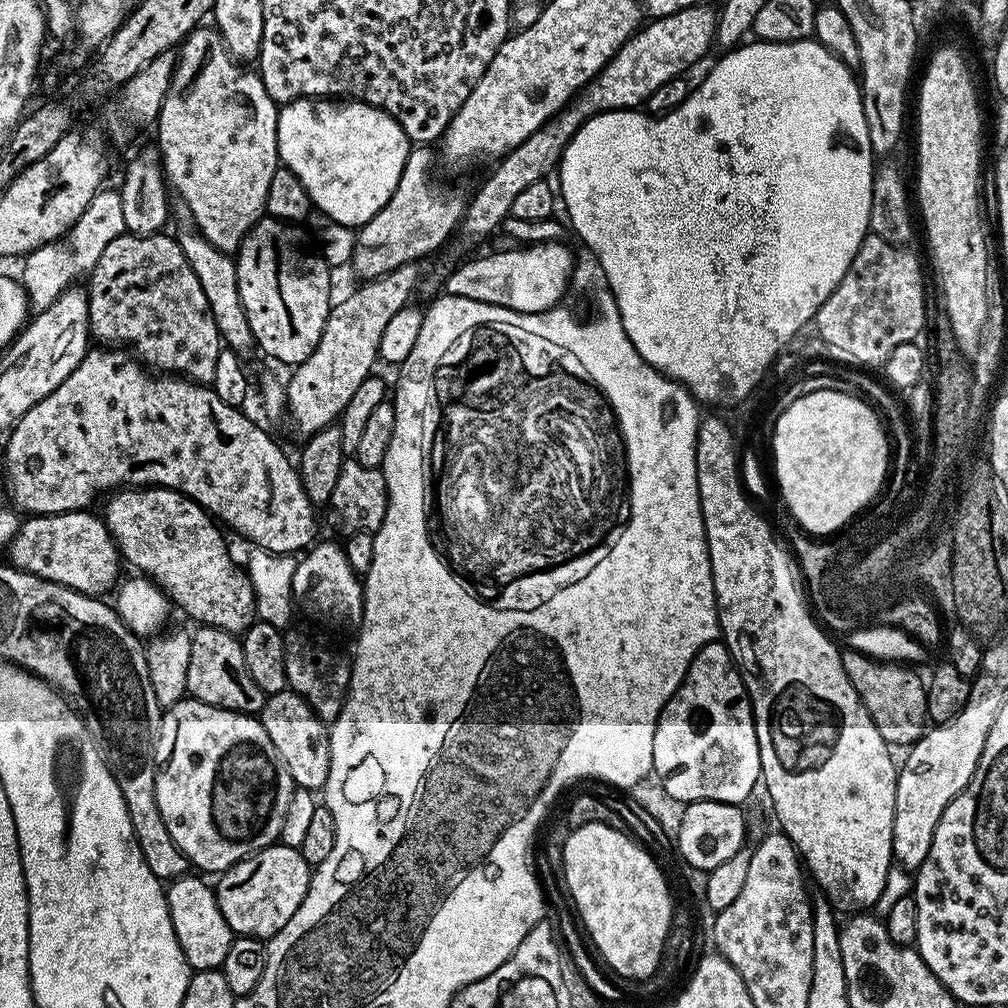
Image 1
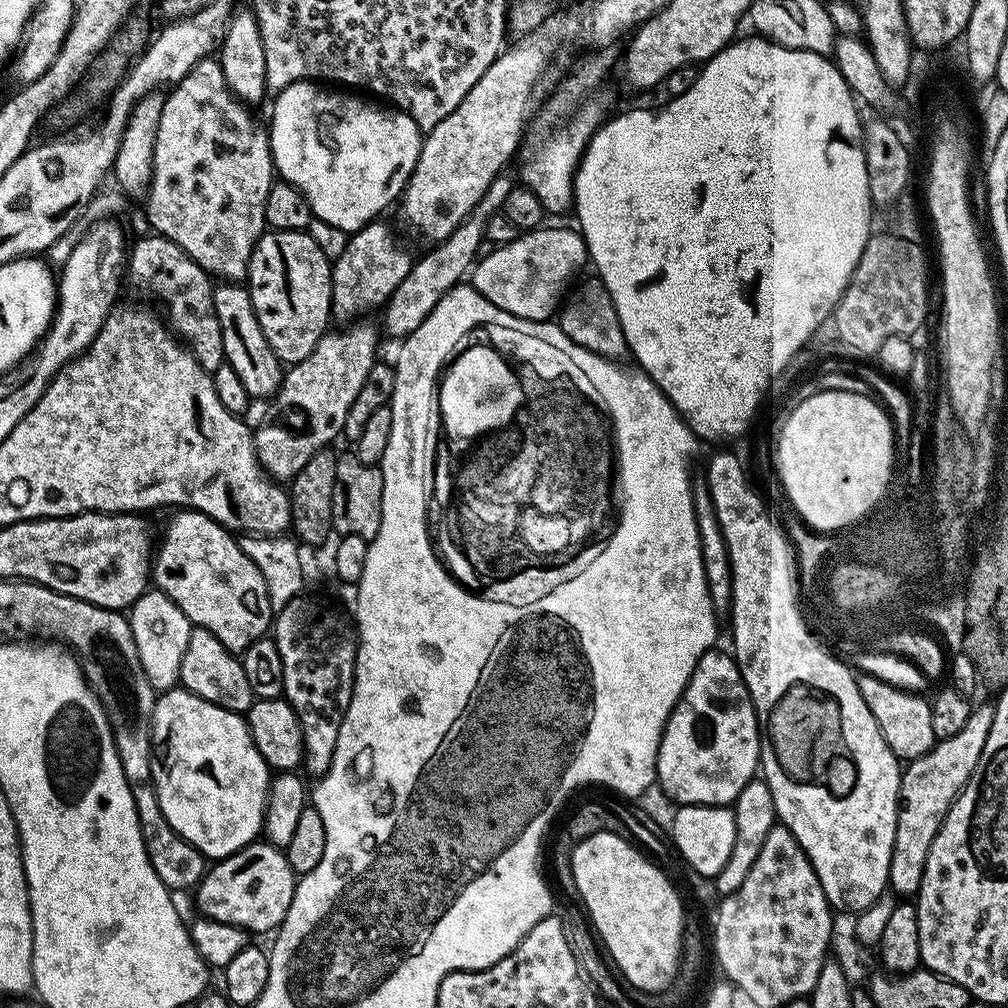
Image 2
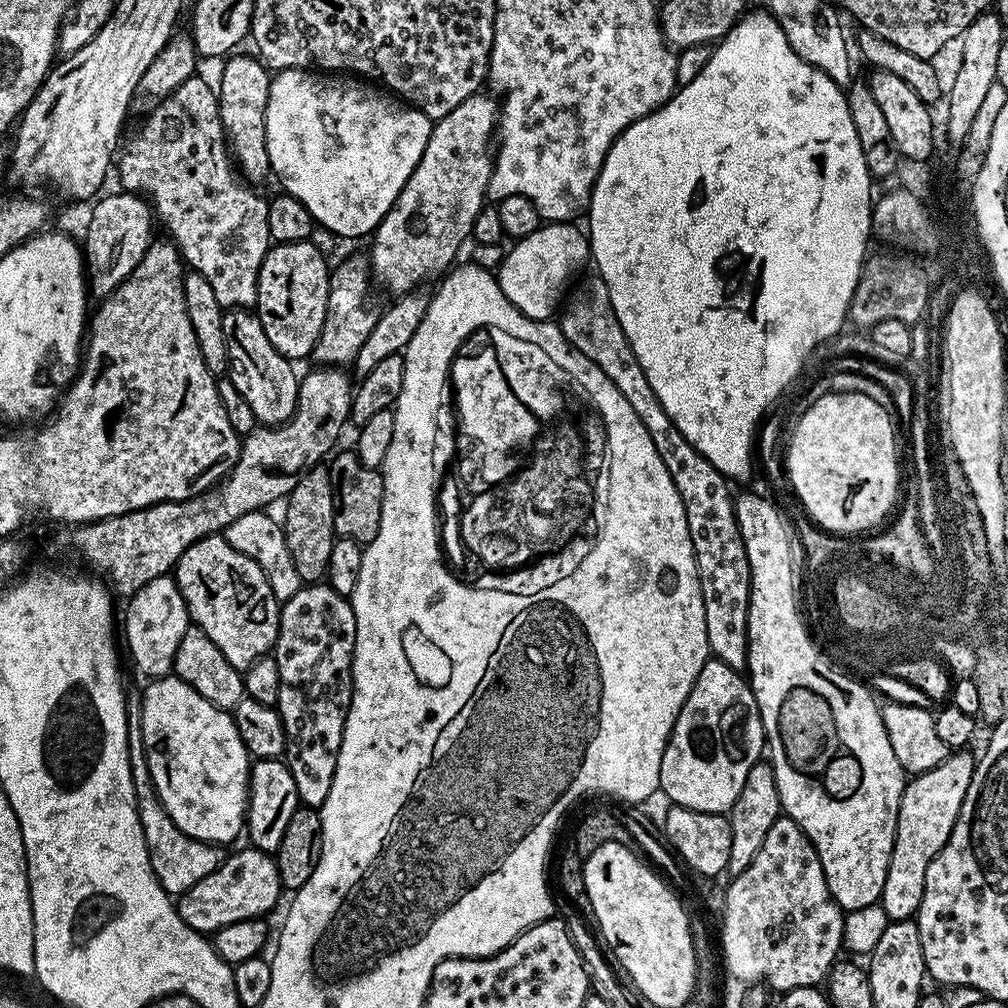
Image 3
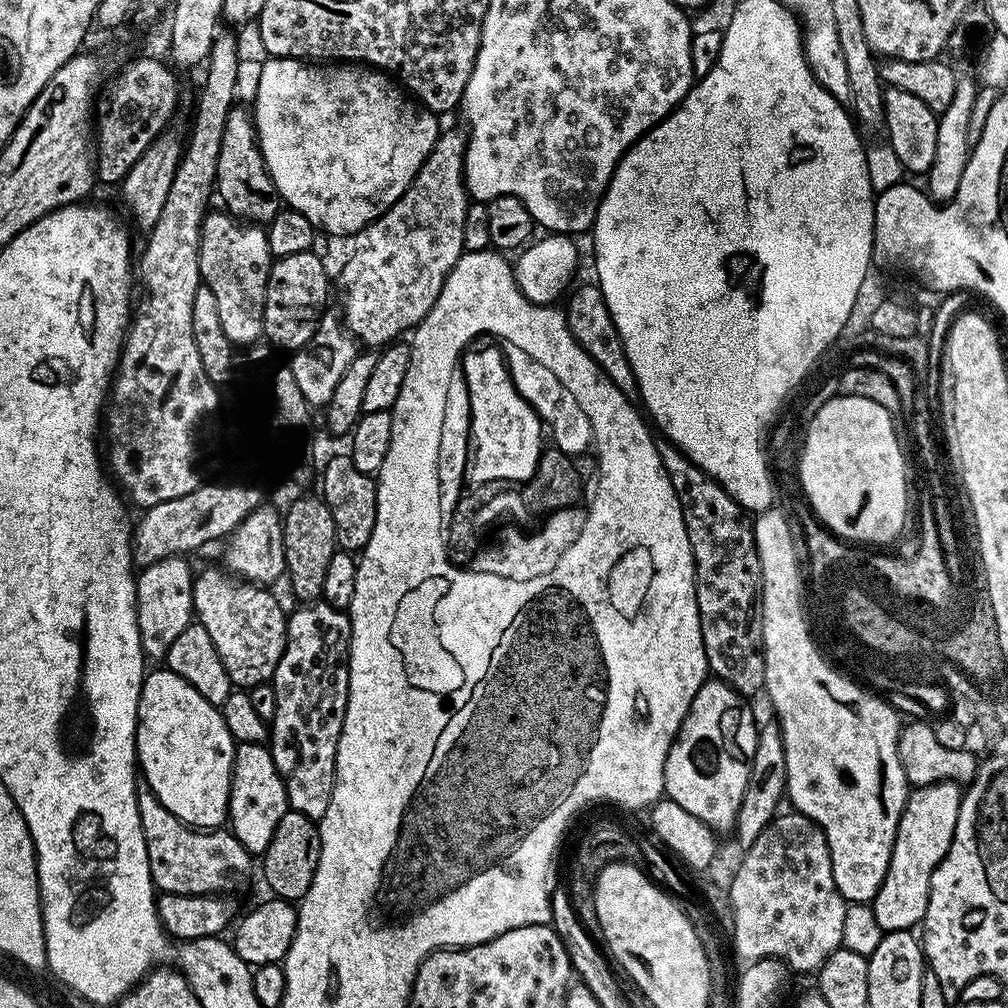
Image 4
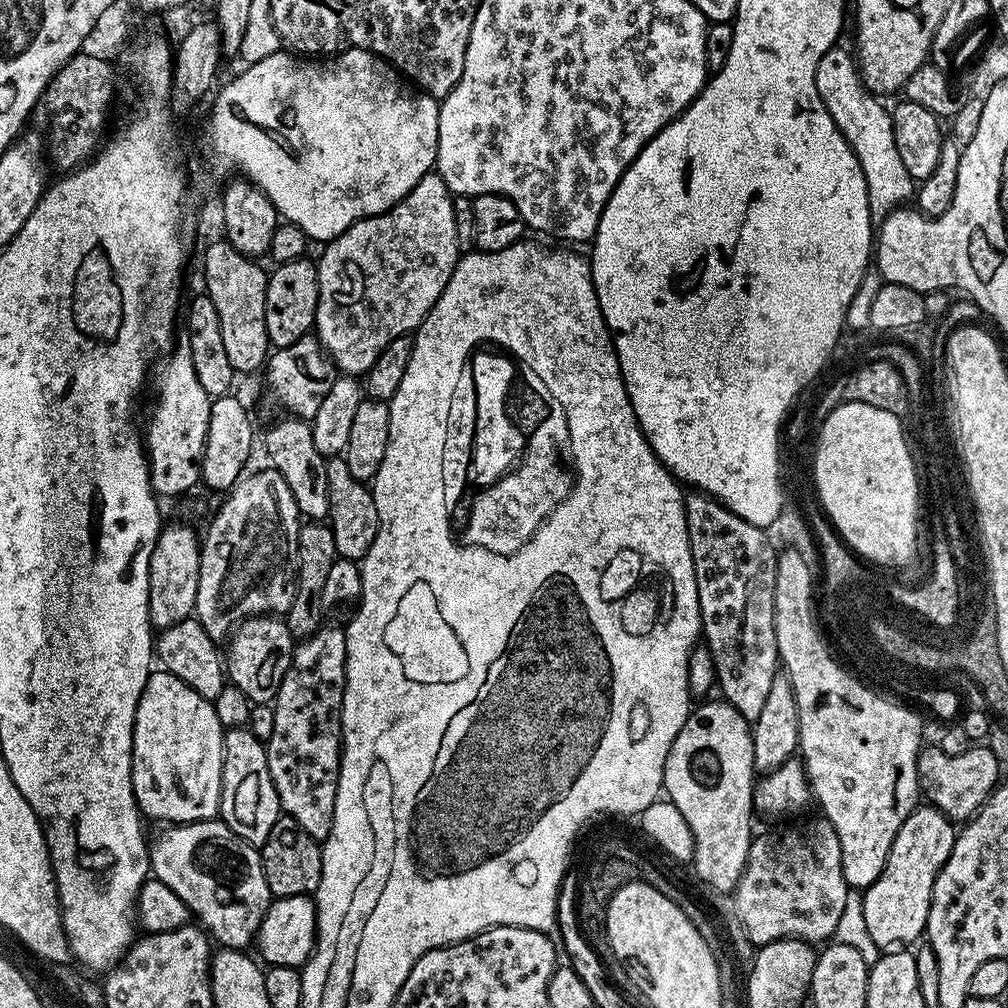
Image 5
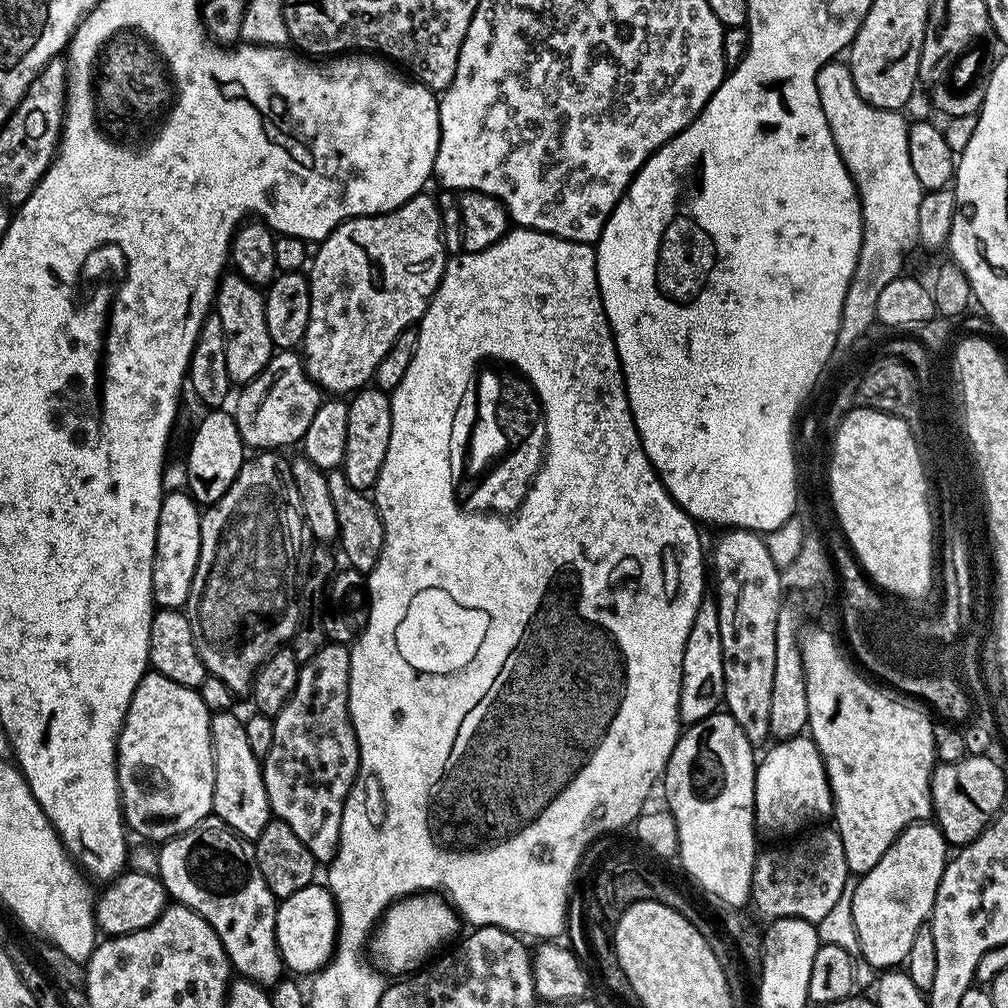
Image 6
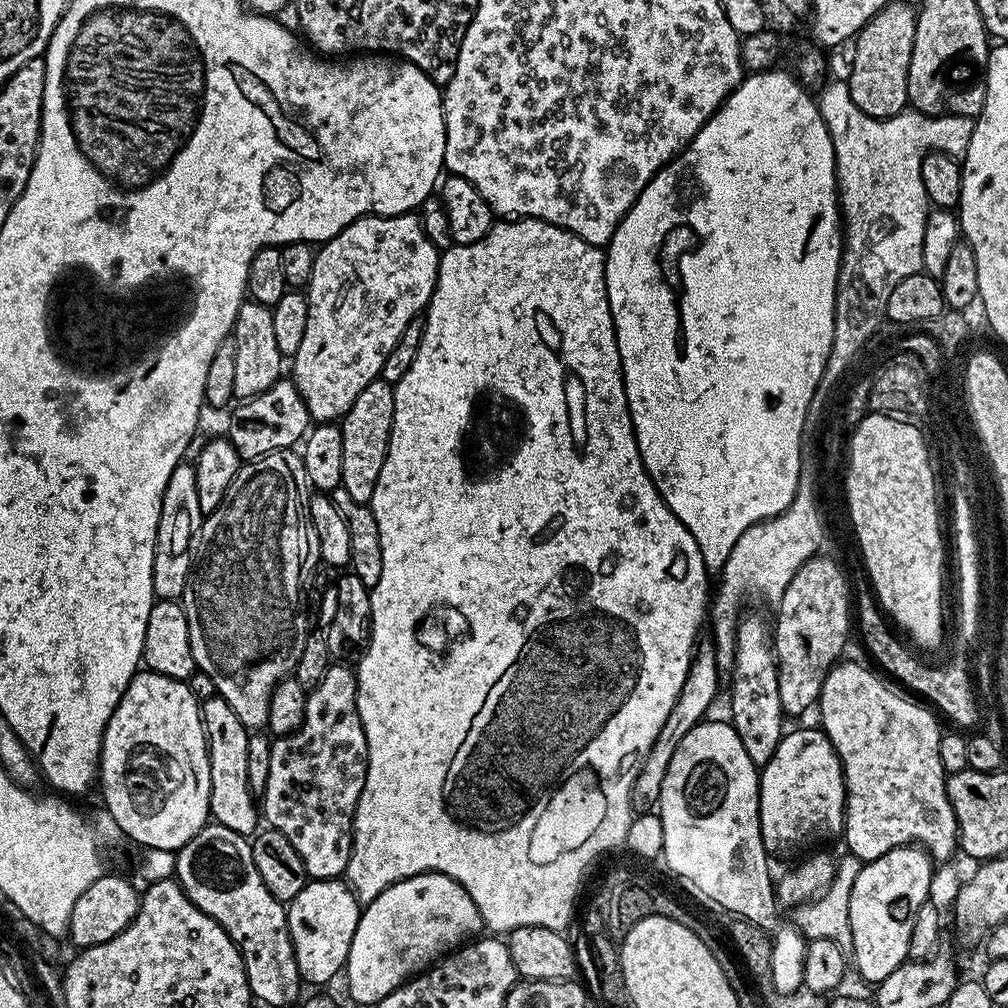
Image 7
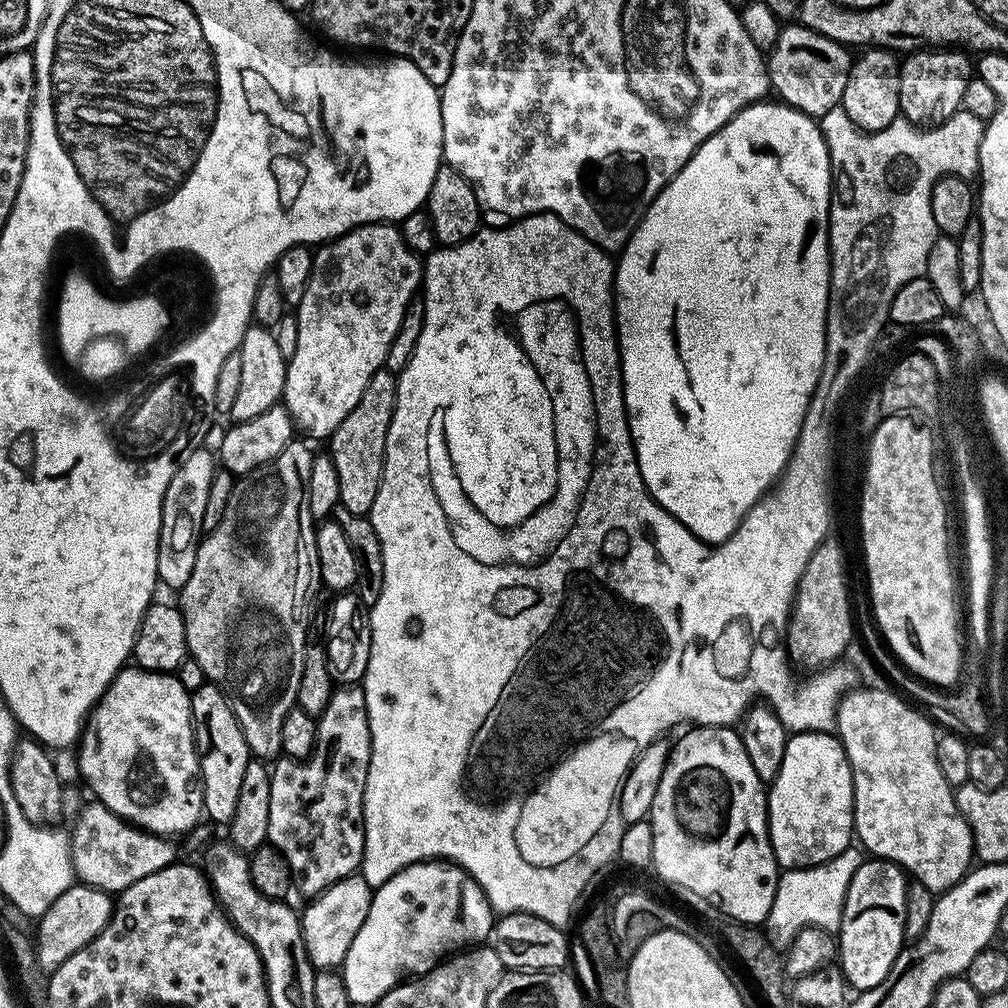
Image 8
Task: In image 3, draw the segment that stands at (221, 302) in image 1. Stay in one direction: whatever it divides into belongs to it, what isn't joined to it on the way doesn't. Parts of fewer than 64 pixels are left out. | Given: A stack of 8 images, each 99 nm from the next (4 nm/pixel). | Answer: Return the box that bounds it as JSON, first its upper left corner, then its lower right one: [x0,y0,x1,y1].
[222,308,300,426]

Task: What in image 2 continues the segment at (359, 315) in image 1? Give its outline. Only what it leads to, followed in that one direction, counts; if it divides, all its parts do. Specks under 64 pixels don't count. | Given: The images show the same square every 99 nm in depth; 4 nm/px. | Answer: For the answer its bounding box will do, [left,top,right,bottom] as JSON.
[254,322,378,482]

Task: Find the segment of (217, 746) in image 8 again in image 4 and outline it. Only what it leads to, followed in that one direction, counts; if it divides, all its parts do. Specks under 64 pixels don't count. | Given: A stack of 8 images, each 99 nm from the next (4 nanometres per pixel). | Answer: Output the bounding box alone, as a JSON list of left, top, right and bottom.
[227,744,289,854]

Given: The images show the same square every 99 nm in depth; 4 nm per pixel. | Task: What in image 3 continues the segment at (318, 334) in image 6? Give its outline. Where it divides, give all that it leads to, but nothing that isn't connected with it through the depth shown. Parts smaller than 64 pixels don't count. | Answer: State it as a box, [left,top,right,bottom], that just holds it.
[371,94,498,294]

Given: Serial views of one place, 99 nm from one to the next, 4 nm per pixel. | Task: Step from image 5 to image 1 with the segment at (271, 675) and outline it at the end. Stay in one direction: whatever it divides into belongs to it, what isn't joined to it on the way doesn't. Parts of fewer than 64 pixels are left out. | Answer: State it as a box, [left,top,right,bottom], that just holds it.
[102,488,256,634]

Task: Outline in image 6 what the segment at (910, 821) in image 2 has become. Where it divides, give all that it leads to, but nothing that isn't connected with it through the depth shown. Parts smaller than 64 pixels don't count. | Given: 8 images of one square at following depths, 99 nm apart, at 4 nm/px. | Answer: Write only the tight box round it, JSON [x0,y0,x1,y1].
[854,823,950,970]

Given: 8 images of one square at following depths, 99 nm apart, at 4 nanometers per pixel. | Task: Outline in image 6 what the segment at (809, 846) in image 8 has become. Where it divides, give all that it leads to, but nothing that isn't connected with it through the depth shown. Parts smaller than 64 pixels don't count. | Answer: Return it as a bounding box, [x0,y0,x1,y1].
[756,734,833,838]

